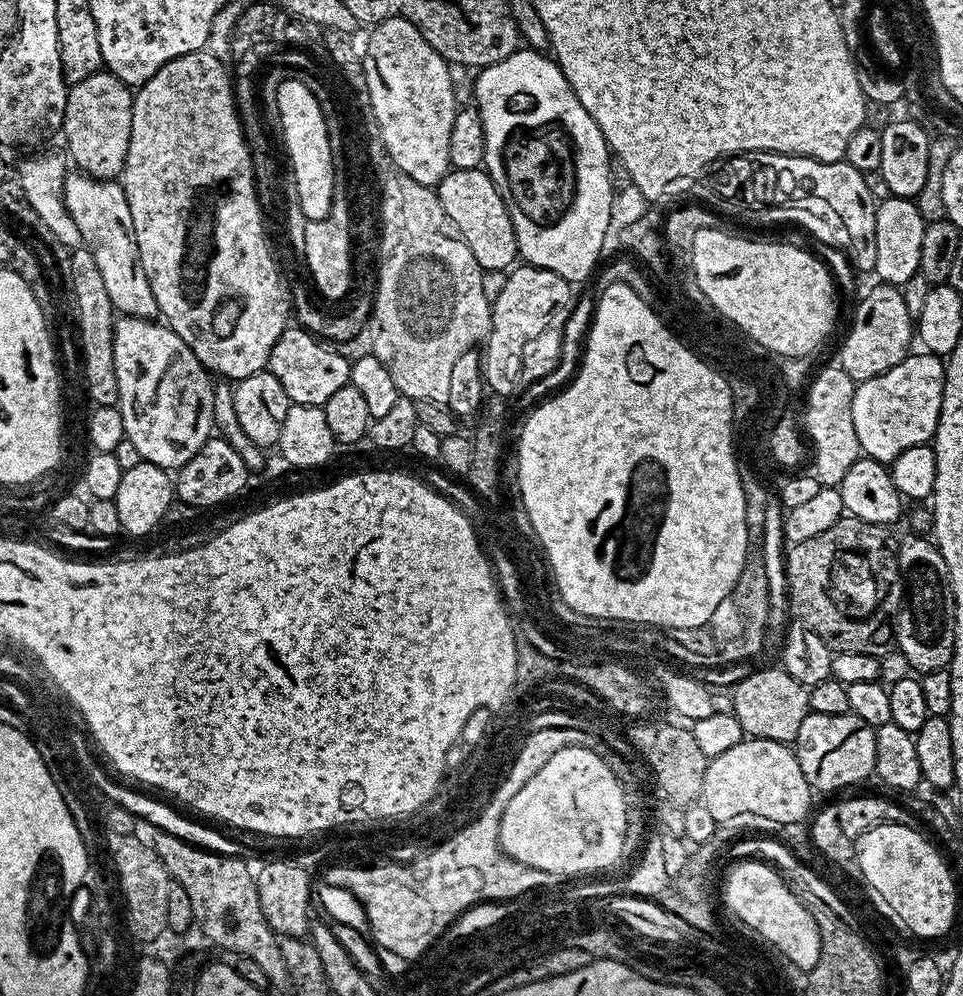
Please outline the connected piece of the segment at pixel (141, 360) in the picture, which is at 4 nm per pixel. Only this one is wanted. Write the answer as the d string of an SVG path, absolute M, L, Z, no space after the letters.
M120 316L114 324L112 349L114 350L114 374L118 374L118 398L120 399L118 407L122 414L125 437L130 442L134 442L141 461L157 464L159 468L180 469L186 462L190 462L190 458L194 458L194 454L198 454L198 450L202 450L202 446L214 432L212 422L214 418L214 394L212 393L214 384L213 381L208 381L210 379L208 369L198 362L198 358L190 350L190 346L186 346L186 342L182 342L182 338L178 338L178 334L174 334L174 330L168 327L167 323L156 320L139 320L136 316Z

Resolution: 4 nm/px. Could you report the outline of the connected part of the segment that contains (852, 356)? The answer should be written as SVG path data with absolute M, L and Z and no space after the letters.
M883 282L875 285L860 300L848 337L840 348L838 364L855 382L869 380L902 362L910 354L908 348L914 344L914 318L906 310L903 291L899 287Z

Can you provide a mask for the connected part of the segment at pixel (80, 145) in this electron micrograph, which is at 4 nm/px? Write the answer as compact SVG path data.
M107 70L95 72L90 78L71 85L68 90L66 114L62 137L68 143L67 155L77 164L77 169L91 174L97 178L116 178L124 171L126 154L130 146L130 130L132 129L132 102L134 92L129 85L121 82Z

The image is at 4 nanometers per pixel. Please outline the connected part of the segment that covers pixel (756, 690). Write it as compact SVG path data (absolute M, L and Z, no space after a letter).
M783 667L764 668L761 672L752 672L736 688L730 705L732 715L738 718L745 733L758 740L776 740L779 744L795 741L798 726L809 714L808 688Z

